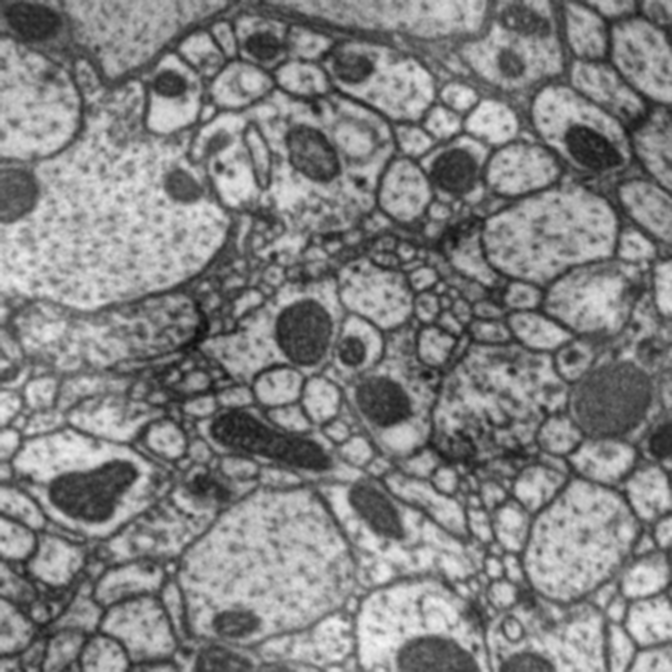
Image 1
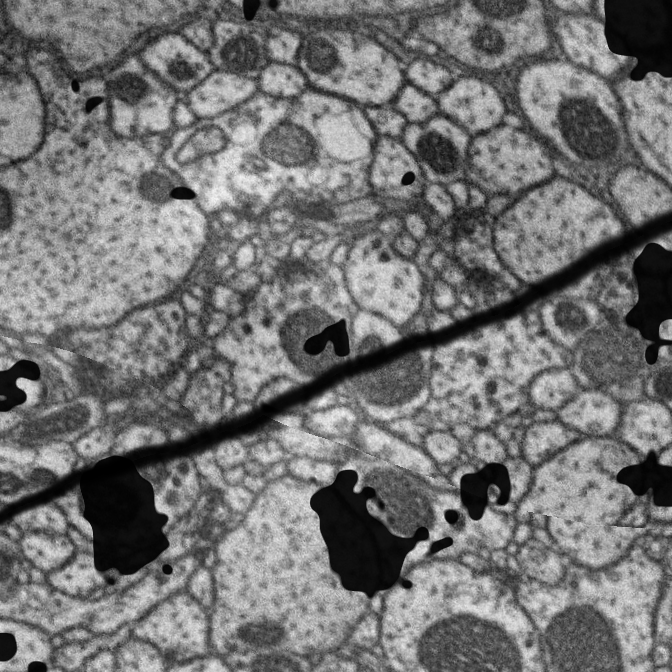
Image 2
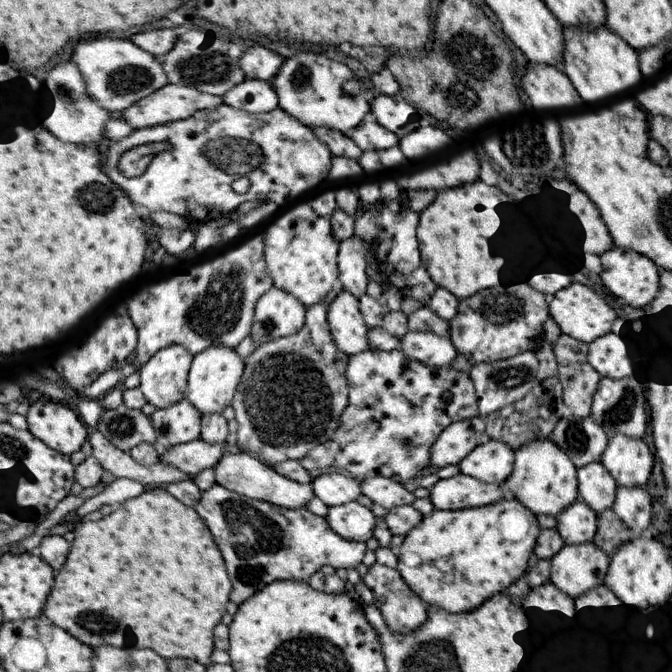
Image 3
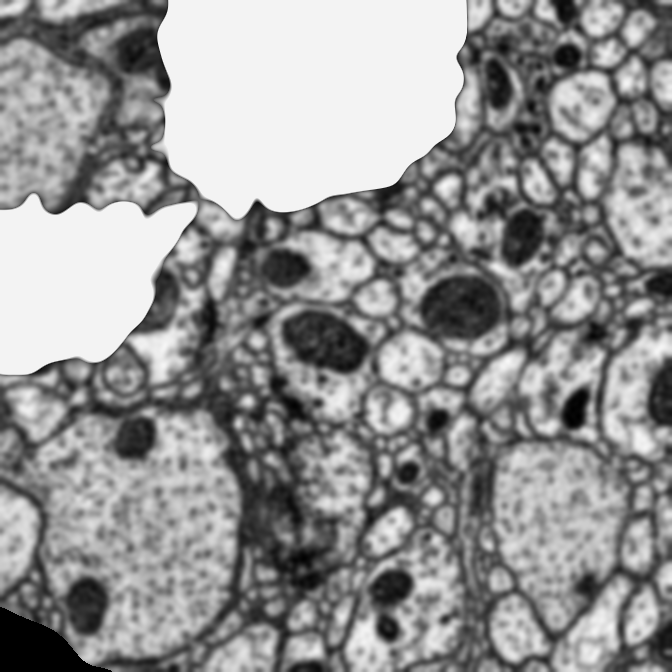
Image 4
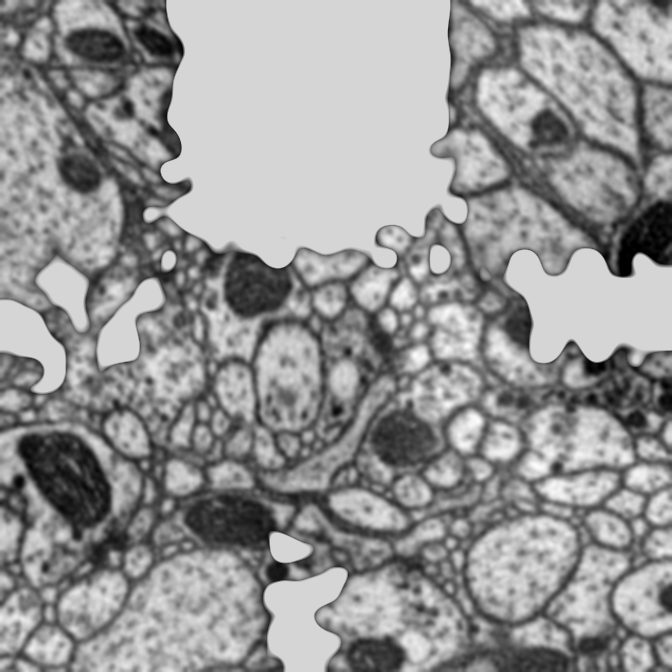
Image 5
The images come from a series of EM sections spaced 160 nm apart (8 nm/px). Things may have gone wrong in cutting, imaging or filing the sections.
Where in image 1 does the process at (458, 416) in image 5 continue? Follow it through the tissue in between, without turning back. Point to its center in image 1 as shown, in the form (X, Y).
(559, 435)

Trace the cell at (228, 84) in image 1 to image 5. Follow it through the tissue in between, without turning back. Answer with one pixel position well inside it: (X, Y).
(91, 83)

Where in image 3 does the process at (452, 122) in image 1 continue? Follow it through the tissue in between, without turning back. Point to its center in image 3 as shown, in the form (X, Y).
(369, 136)

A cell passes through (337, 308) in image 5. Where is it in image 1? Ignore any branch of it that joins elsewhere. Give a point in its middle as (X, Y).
(360, 344)

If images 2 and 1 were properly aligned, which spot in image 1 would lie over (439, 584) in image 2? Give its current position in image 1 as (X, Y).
(416, 597)

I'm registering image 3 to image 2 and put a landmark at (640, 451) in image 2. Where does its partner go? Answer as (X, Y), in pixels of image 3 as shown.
(542, 513)

